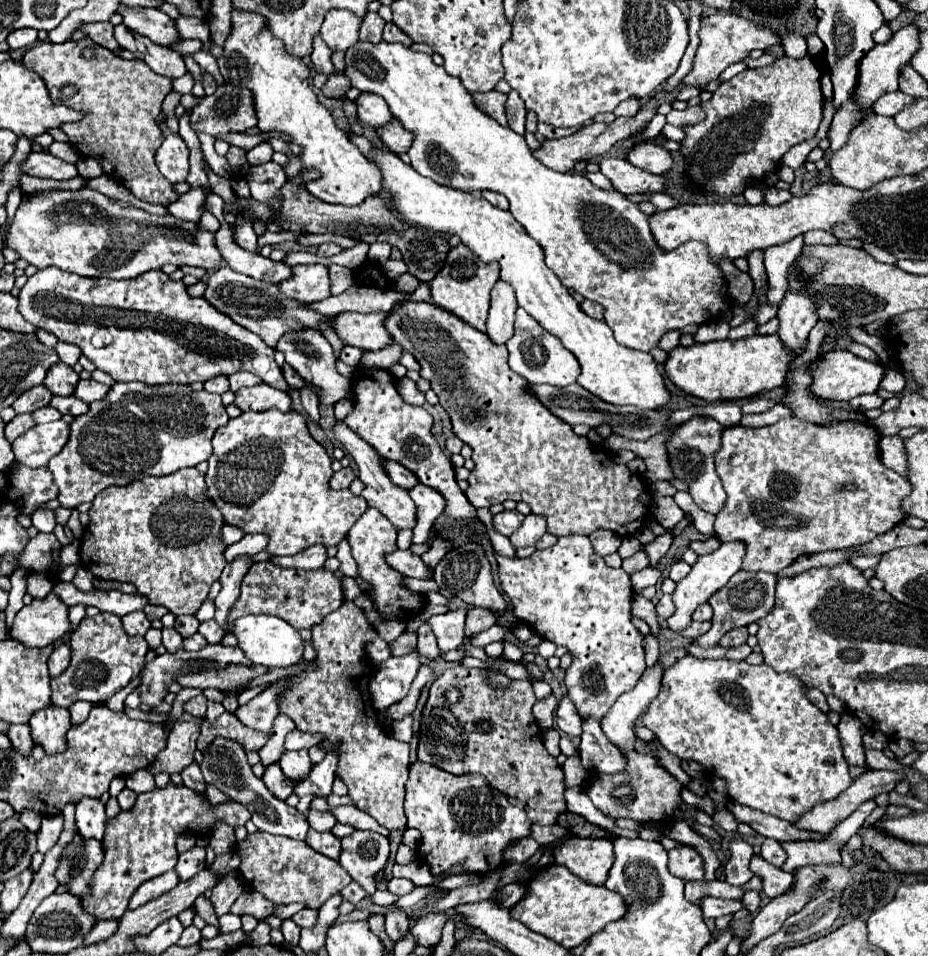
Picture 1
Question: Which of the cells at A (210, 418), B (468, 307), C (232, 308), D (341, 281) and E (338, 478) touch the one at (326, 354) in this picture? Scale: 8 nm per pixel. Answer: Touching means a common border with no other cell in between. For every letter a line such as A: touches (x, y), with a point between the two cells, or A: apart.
A: apart
B: apart
C: touches (296, 329)
D: apart
E: apart

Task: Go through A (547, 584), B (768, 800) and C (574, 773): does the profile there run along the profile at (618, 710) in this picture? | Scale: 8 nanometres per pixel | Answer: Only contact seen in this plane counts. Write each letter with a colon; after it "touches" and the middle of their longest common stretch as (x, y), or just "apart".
A: touches (624, 693)
B: touches (657, 694)
C: apart

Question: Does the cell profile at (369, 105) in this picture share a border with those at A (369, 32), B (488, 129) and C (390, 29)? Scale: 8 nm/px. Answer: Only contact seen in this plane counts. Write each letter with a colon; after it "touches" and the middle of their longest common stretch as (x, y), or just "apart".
A: apart
B: touches (382, 98)
C: apart

